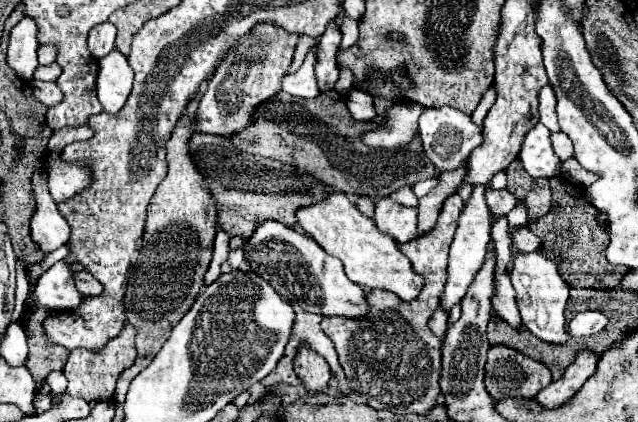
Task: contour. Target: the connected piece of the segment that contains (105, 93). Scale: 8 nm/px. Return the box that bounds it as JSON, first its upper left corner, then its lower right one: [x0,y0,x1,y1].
[97,50,133,112]

